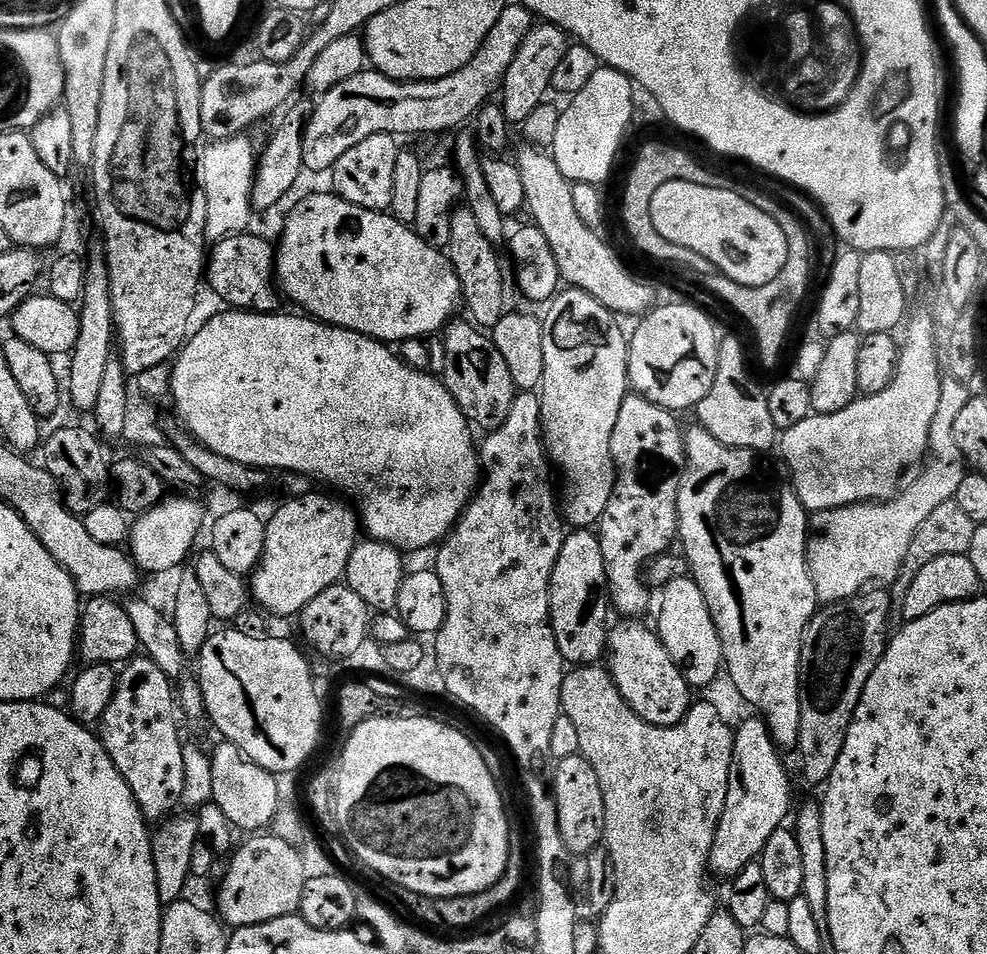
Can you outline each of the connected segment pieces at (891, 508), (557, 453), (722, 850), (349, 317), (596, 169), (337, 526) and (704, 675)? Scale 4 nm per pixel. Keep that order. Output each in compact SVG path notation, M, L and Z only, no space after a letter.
M936 468L936 472L923 472L914 486L895 500L851 504L815 513L810 520L808 569L816 587L817 601L824 606L836 604L857 596L873 582L895 580L919 526L938 506L953 499L958 486L962 486L962 480L956 480L956 472L966 472L966 468Z
M565 287L552 297L547 308L548 313L542 316L542 347L546 353L546 370L544 381L538 389L544 446L559 475L560 472L564 475L562 515L565 521L573 529L592 530L599 525L602 514L606 514L606 506L610 506L616 485L616 467L612 461L610 438L618 423L618 410L622 410L622 402L630 395L628 342L623 338L620 328L622 324L617 314L580 288Z
M764 718L748 720L735 729L736 745L732 755L732 773L726 794L726 806L714 838L708 859L709 869L725 878L737 876L747 864L753 863L766 846L767 839L779 828L793 811L792 780L784 765L768 721Z
M331 191L328 192L316 192L313 196L308 196L305 200L298 201L296 209L289 214L288 221L284 224L284 233L281 234L280 244L278 240L278 247L276 248L276 274L282 292L282 287L284 287L285 294L300 307L297 309L303 310L309 317L319 320L320 323L333 324L335 328L345 328L375 340L403 342L410 338L439 333L457 315L456 307L459 309L462 304L460 279L447 255L441 249L426 243L417 234L415 227L403 224L388 212L366 210L362 206L346 202L341 196L335 195Z
M602 66L586 86L571 97L568 108L561 111L550 154L568 180L598 186L609 176L624 134L634 120L633 85L624 72Z
M313 490L304 496L285 499L285 504L267 517L264 553L250 577L250 596L276 616L295 617L322 590L341 583L350 554L356 549L362 524L353 505L339 495L324 492Z
M687 575L684 576L670 581L665 586L664 593L661 596L659 593L660 628L658 627L658 635L672 661L680 667L680 672L686 678L688 687L699 690L707 684L714 683L719 672L721 675L725 667L724 647L702 590L696 585L695 580Z

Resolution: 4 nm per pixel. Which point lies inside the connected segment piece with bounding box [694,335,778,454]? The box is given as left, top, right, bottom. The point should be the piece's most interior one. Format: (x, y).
(736, 411)

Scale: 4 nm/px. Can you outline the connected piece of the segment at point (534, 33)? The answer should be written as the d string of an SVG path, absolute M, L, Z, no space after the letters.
M547 22L533 25L530 34L522 40L500 91L500 103L510 125L523 125L526 118L545 101L545 95L551 89L554 70L565 58L566 50L571 45L571 37L564 29Z

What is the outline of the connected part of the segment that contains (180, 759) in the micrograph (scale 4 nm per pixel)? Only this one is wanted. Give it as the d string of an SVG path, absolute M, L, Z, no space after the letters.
M137 654L119 669L116 678L114 698L106 706L104 715L98 721L98 735L104 748L110 754L114 766L126 778L130 790L140 807L140 813L149 822L160 822L181 807L186 786L185 741L180 740L178 717L178 696L174 691L173 677L168 676L146 654Z

